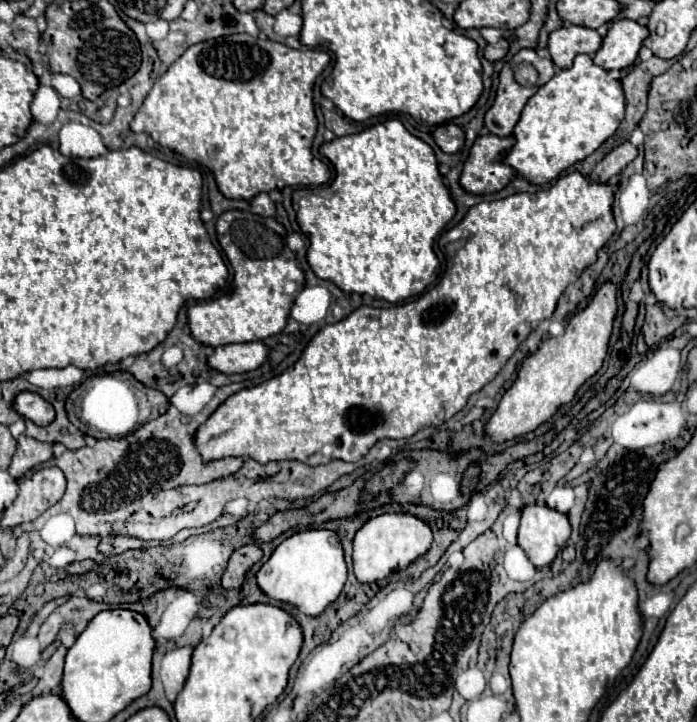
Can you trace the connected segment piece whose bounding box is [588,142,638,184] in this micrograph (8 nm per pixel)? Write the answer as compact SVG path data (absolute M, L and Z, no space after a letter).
M626 142L626 144L622 144L622 146L618 146L618 148L614 148L610 154L606 154L604 156L604 160L600 160L596 166L594 166L594 170L590 172L590 180L592 182L600 182L600 184L608 184L610 182L610 178L614 178L616 174L620 174L620 170L628 164L628 162L632 162L634 158L636 158L636 146L634 144L630 144L630 142Z

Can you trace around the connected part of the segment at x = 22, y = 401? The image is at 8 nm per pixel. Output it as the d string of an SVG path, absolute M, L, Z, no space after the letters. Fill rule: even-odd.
M20 392L14 398L14 410L34 422L36 426L48 426L54 420L54 408L50 402L46 402L42 396L34 392Z

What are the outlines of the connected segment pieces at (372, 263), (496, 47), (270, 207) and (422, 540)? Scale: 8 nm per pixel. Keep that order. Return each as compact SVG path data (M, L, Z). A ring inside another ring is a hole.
M384 120L360 134L324 142L320 154L334 166L334 180L320 188L302 188L292 194L298 226L308 238L306 260L314 274L334 282L344 292L368 294L392 304L422 294L434 282L438 270L438 258L432 250L434 238L456 214L456 206L440 178L434 150L412 136L400 120Z
M500 38L496 44L488 44L484 48L484 58L490 60L490 62L496 62L496 60L504 58L506 52L508 52L508 42L504 38Z
M258 194L256 198L252 198L250 206L252 206L252 212L254 212L254 214L274 216L274 212L276 212L276 206L274 206L274 202L268 198L268 194Z
M392 512L370 518L354 536L354 574L360 582L370 584L386 578L394 570L406 568L412 560L422 556L432 544L432 530L424 518L410 512Z

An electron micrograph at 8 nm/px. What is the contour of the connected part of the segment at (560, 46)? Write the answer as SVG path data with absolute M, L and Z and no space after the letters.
M562 26L554 30L548 38L548 52L552 56L552 62L566 70L572 66L576 54L588 54L592 56L598 46L602 44L602 38L596 30L584 28L584 26Z

